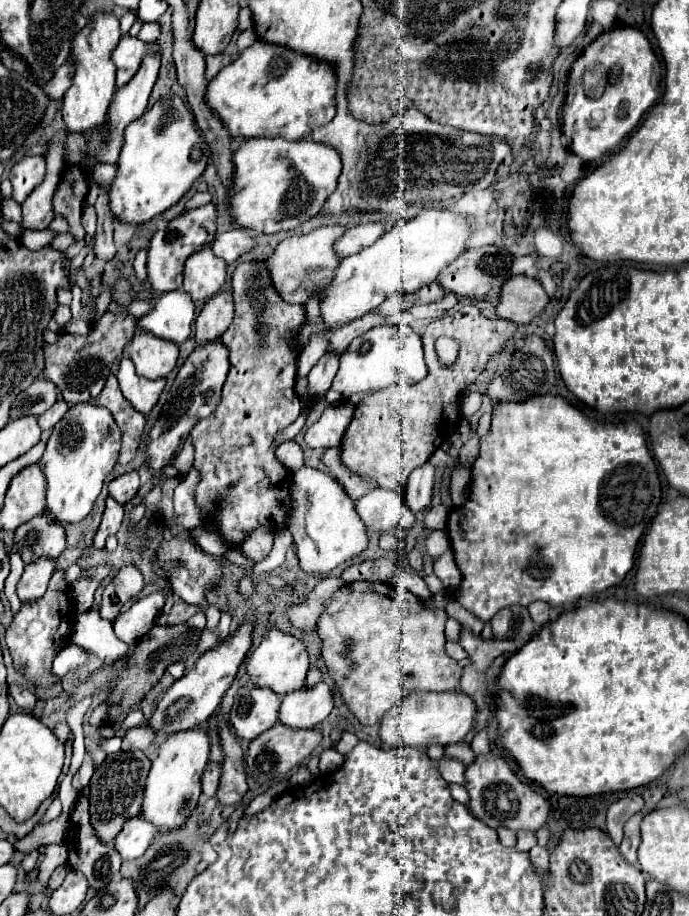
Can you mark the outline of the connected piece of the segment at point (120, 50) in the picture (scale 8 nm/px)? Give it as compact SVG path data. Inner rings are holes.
M129 34L119 40L119 44L115 46L111 54L113 64L117 68L117 86L125 86L135 76L147 50L159 50L159 46L141 42Z

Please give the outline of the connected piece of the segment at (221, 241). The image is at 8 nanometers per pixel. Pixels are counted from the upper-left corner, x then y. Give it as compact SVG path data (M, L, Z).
M235 228L235 230L229 230L225 234L219 234L211 248L227 264L233 264L237 258L241 258L243 254L247 254L255 248L255 240L247 232Z

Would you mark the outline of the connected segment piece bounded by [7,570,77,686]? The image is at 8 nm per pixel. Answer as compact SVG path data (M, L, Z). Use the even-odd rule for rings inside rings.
M55 570L49 582L47 592L43 598L35 600L33 604L23 604L21 612L13 618L9 630L7 630L7 646L13 656L15 668L31 682L41 686L55 684L51 676L51 664L55 656L61 652L61 648L67 644L71 636L71 628L75 624L75 608L71 604L67 582L63 580L63 570Z

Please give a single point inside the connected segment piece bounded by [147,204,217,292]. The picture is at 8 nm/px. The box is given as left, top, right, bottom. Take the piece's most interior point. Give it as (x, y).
(169, 249)

